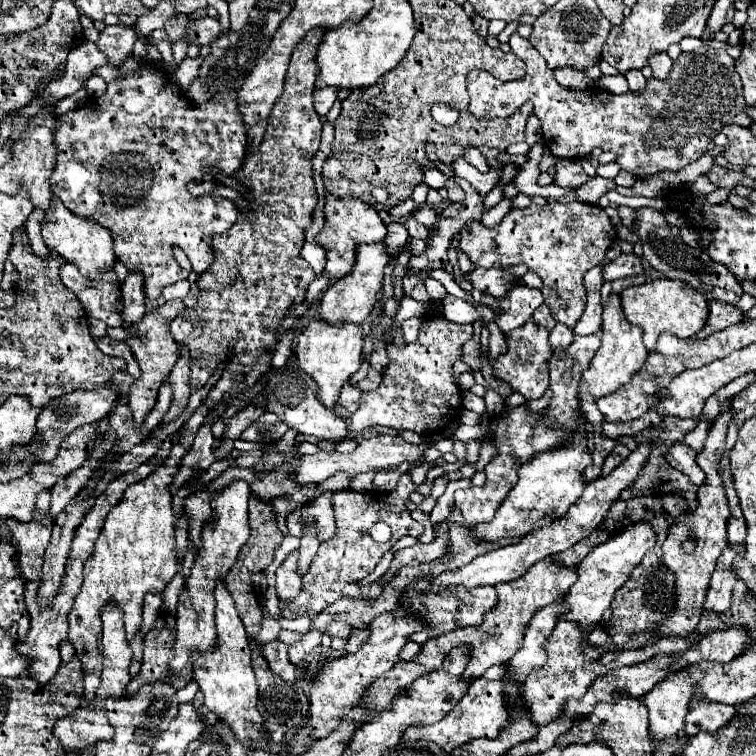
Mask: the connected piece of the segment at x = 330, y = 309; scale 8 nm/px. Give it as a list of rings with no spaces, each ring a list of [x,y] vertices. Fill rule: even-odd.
[[[384,241],[380,243],[368,243],[368,245],[360,245],[356,249],[356,267],[352,267],[352,271],[348,275],[344,275],[342,279],[338,279],[336,283],[332,283],[328,287],[328,291],[322,295],[324,301],[318,307],[320,317],[328,319],[330,323],[342,323],[342,321],[350,321],[350,323],[364,323],[372,311],[376,309],[378,303],[378,293],[382,289],[384,283],[384,269],[386,265],[392,261],[394,257],[386,253]]]

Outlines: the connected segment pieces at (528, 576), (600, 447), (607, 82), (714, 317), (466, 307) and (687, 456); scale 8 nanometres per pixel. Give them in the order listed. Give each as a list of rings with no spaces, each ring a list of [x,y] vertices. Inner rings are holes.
[[[552,557],[542,559],[542,565],[534,565],[532,569],[528,569],[516,581],[500,583],[496,587],[498,603],[496,603],[496,607],[492,607],[484,615],[482,625],[478,625],[478,627],[462,627],[458,628],[458,631],[448,631],[448,633],[444,633],[440,637],[432,637],[422,647],[422,653],[414,661],[396,663],[396,667],[392,667],[392,671],[388,671],[388,675],[392,675],[392,683],[398,683],[400,687],[408,687],[420,675],[426,675],[428,671],[434,671],[436,667],[440,667],[440,663],[444,661],[444,657],[448,655],[448,651],[452,647],[458,647],[458,645],[464,645],[464,643],[470,643],[470,641],[474,641],[474,643],[470,643],[472,659],[470,659],[470,663],[466,667],[466,675],[464,675],[466,679],[472,681],[474,677],[480,677],[488,667],[502,665],[504,661],[508,661],[520,649],[520,643],[524,639],[524,627],[528,625],[532,615],[540,607],[544,607],[546,603],[552,603],[558,597],[564,597],[568,593],[568,589],[572,587],[572,583],[576,583],[576,571],[574,569],[560,565]]]
[[[614,291],[610,293],[610,299],[608,299],[608,305],[604,307],[602,319],[604,319],[604,323],[602,323],[602,345],[596,351],[592,363],[582,373],[582,379],[580,379],[580,409],[582,409],[584,417],[586,417],[586,421],[592,423],[592,427],[594,427],[594,441],[596,441],[594,443],[594,451],[592,451],[592,459],[594,459],[592,467],[594,469],[586,473],[588,481],[590,481],[590,477],[596,475],[596,467],[600,467],[604,463],[606,455],[614,447],[612,439],[604,439],[602,437],[602,423],[604,423],[604,419],[602,419],[600,411],[596,409],[596,401],[600,397],[620,389],[622,385],[626,385],[632,379],[632,375],[642,367],[646,357],[648,357],[648,349],[642,343],[642,329],[638,325],[632,325],[626,319],[626,315],[622,311],[622,305],[620,305],[620,295],[618,293],[614,293]]]
[[[616,75],[616,77],[602,77],[600,79],[600,87],[610,91],[610,93],[626,93],[628,91],[628,83],[624,75]]]
[[[712,299],[710,301],[710,317],[708,317],[708,323],[700,331],[700,335],[696,335],[696,339],[708,337],[708,335],[712,335],[716,331],[722,331],[722,329],[726,329],[726,327],[730,327],[734,323],[744,321],[744,319],[746,319],[746,313],[738,305]]]
[[[449,294],[443,300],[442,315],[454,323],[463,324],[480,321],[485,327],[484,320],[474,306]]]
[[[674,443],[668,451],[668,463],[674,467],[674,469],[684,469],[684,475],[690,477],[690,481],[694,485],[704,485],[706,481],[706,475],[704,471],[698,467],[696,463],[696,451],[686,447],[684,443]]]

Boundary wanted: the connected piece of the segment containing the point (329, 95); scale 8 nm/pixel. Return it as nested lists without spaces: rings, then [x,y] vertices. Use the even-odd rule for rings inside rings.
[[[322,87],[322,89],[314,89],[314,109],[320,117],[324,117],[328,113],[328,109],[332,107],[332,103],[338,97],[338,87]]]

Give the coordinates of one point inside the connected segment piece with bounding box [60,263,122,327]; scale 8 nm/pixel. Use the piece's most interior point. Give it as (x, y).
(98, 295)

